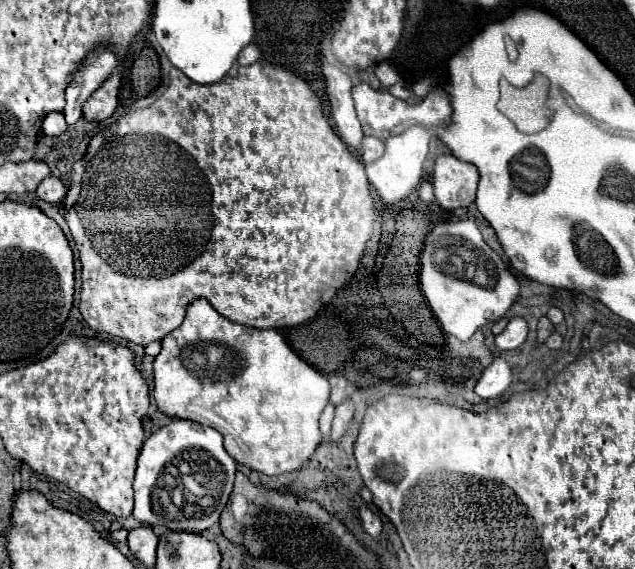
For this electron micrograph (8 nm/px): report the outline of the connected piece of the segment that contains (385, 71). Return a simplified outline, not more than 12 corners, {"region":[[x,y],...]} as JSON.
{"region":[[390,62],[378,64],[374,72],[384,88],[400,80]]}

